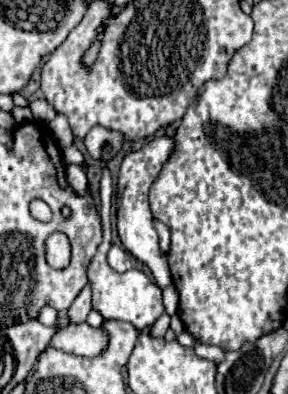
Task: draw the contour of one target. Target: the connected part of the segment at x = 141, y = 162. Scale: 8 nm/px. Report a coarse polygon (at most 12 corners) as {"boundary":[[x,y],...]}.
{"boundary":[[158,137],[124,157],[118,235],[160,287],[172,284],[148,191],[176,141]]}

